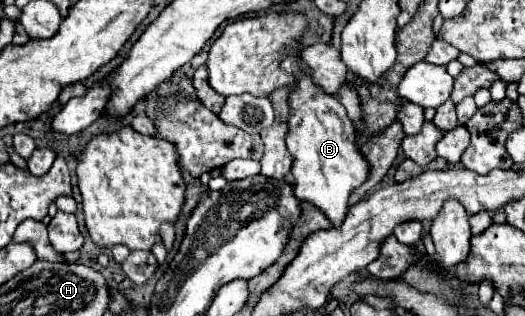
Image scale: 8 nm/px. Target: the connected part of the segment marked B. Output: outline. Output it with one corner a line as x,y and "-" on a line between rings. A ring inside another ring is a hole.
286,58
282,62
282,68
286,72
294,72
298,82
298,86
292,88
290,94
290,136
286,140
286,146
294,156
294,194
298,200
308,200
318,206
328,216
328,220
338,226
346,218
348,198
352,190
364,184
368,176
368,164
354,144
358,130
358,126
354,128
354,124
358,124
358,116
362,114
362,108
358,108
358,96
354,96
354,92
350,92
350,88
346,86
342,86
338,92
340,100
336,100
334,96
326,96
322,90
316,90
312,80
308,76
302,76
300,58

